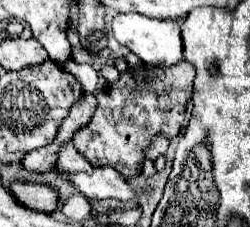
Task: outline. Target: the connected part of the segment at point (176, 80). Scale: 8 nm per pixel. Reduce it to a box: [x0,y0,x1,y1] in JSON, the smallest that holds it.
[73,61,195,181]

